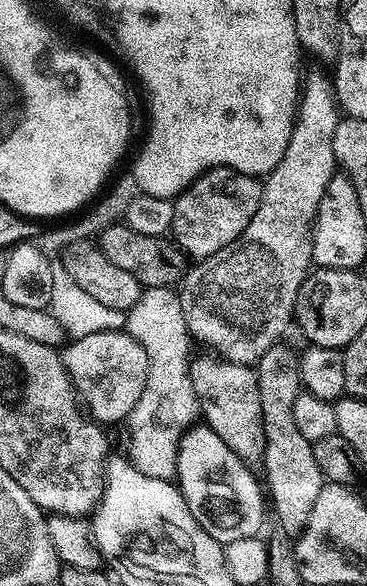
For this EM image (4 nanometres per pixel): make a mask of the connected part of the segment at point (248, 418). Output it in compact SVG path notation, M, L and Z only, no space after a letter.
M210 351L191 356L190 378L192 391L196 391L201 420L216 431L245 465L261 466L264 455L264 427L260 411L260 383L251 366L237 365Z

